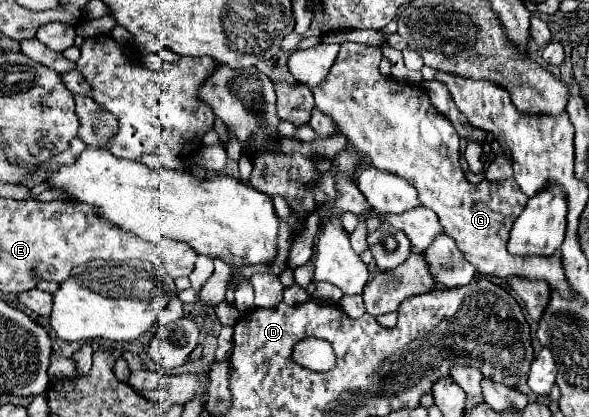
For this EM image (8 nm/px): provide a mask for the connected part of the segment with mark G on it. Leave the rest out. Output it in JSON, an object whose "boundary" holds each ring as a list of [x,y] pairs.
{"boundary":[[[341,43],[339,55],[327,73],[327,79],[323,83],[315,85],[311,91],[315,95],[315,107],[329,115],[337,129],[349,139],[349,143],[369,159],[371,165],[375,165],[381,171],[395,173],[409,181],[419,195],[419,203],[433,209],[443,233],[455,239],[457,247],[471,259],[473,267],[479,273],[485,275],[495,275],[495,277],[509,277],[509,275],[519,275],[527,277],[531,281],[545,281],[551,283],[551,287],[559,289],[563,297],[573,295],[573,291],[565,285],[565,275],[561,267],[561,255],[555,253],[551,257],[517,257],[507,251],[507,239],[509,231],[515,223],[515,219],[521,215],[521,209],[529,201],[517,187],[513,179],[501,179],[501,181],[481,181],[477,185],[471,185],[457,159],[459,159],[459,135],[455,127],[437,113],[437,109],[431,105],[429,95],[423,87],[409,85],[409,83],[399,83],[393,77],[383,77],[379,73],[379,61],[381,61],[381,51],[371,45],[353,45],[353,43]]]}

